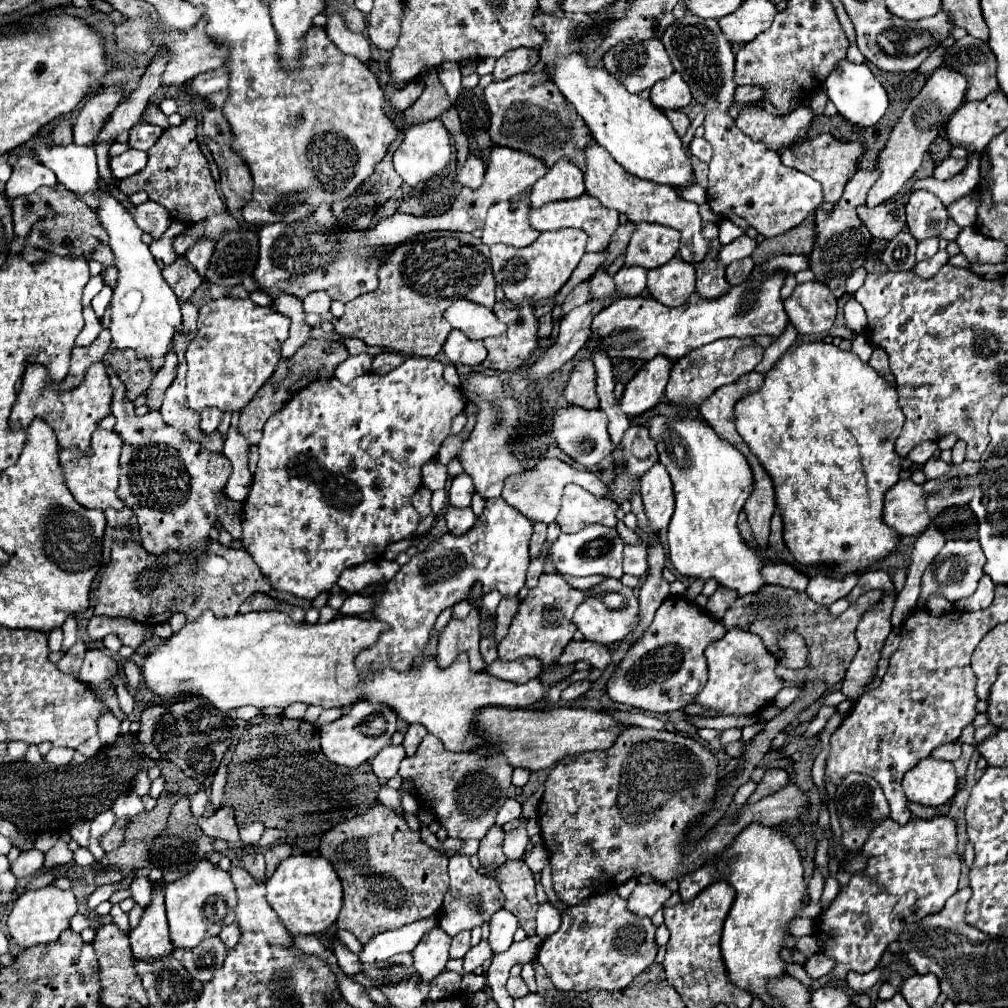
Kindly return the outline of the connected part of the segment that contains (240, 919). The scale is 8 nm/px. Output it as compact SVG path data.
M242 863L230 869L230 877L236 885L236 923L240 933L264 933L270 945L294 947L294 939L286 933L286 927L266 901L264 883L252 877Z

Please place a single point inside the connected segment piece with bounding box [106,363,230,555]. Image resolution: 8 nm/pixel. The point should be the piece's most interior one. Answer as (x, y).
(172, 484)

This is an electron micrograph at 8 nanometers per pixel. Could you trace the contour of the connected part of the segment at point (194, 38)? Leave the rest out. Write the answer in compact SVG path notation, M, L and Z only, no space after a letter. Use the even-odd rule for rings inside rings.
M200 19L192 29L166 37L170 61L160 81L164 87L180 87L198 73L220 69L226 59L226 49L214 45L206 33L206 19Z

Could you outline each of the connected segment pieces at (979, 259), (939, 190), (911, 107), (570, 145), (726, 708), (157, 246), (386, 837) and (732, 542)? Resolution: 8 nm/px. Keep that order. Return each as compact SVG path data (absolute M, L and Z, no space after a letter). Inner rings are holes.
M966 227L958 235L956 243L970 263L1000 263L1006 259L1006 247L1002 241L988 239L972 227Z
M972 153L972 155L968 155L968 165L966 165L966 169L962 173L958 173L952 179L946 179L946 181L926 177L926 179L916 181L912 185L912 189L928 189L944 203L944 207L948 207L954 201L970 195L976 189L978 179L980 179L978 171L980 171L980 155Z
M938 67L926 79L926 85L908 103L908 107L902 113L900 121L892 129L886 147L880 151L880 157L878 157L876 165L880 167L882 175L870 187L866 205L884 203L884 201L888 201L890 197L894 197L904 187L904 183L918 171L924 153L928 151L930 143L936 139L938 131L946 125L946 121L950 119L950 115L964 103L964 95L966 95L966 77L962 73L950 69L950 67Z
M522 73L504 81L492 81L484 89L484 99L490 109L490 137L496 145L522 149L538 159L544 159L548 167L552 167L558 159L570 159L580 169L586 169L584 147L588 145L590 131L582 117L574 113L574 105L570 105L558 87L548 81L544 73Z
M730 629L722 639L706 647L704 655L708 659L708 681L698 697L694 697L694 703L706 709L714 709L718 715L756 715L766 705L770 705L776 693L784 687L784 681L774 673L776 657L754 633Z
M174 221L172 227L168 227L168 231L166 231L160 239L154 239L154 241L150 243L150 253L152 253L158 261L162 261L164 265L174 263L174 259L176 259L178 255L176 255L176 251L172 249L172 241L174 241L174 237L178 237L184 229L186 229L184 223Z
M374 801L366 813L326 831L320 843L320 855L334 865L344 887L344 903L338 915L338 927L348 929L362 943L376 933L398 929L428 915L436 915L442 907L448 889L448 857L428 847L420 839L420 831L410 829L408 823L382 801Z
M678 405L680 415L652 415L648 431L666 467L676 497L676 511L668 525L670 561L680 575L716 579L722 587L738 591L738 595L756 593L764 579L760 575L762 561L754 549L742 541L736 519L752 491L752 471L746 457L702 419L696 405Z

